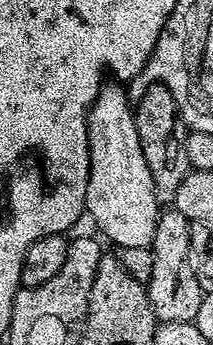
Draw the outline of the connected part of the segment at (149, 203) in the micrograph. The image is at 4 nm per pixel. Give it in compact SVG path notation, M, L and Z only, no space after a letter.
M108 84L100 90L98 99L88 110L87 138L90 145L89 183L86 184L86 212L95 220L96 230L102 233L118 248L149 247L150 238L156 233L156 223L161 203L149 172L145 155L141 152L140 136L137 127L134 108L126 90Z

